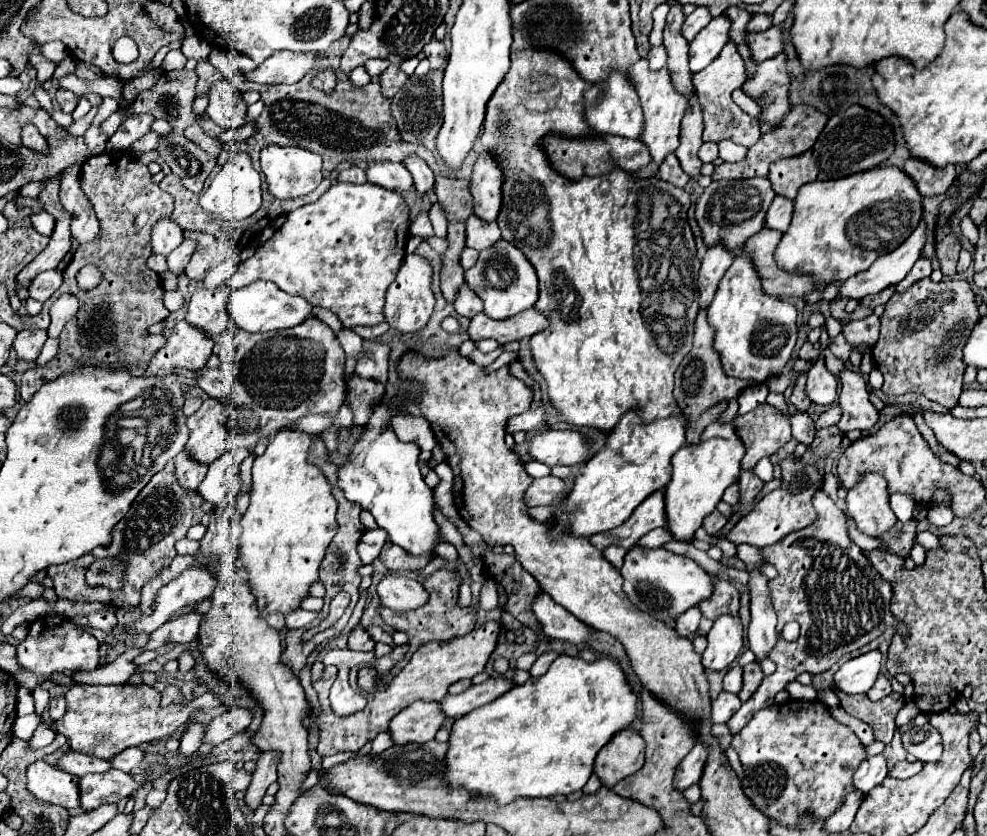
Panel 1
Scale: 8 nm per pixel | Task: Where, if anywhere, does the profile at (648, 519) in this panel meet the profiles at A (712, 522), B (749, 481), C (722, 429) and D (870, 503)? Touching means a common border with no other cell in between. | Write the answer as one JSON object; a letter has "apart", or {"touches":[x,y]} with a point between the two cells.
{"A":"apart","B":"apart","C":{"touches":[664,507]},"D":"apart"}

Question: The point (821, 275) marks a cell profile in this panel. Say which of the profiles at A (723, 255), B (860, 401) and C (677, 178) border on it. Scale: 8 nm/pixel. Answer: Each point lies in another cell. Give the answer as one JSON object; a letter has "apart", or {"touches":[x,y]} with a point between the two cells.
{"A":"apart","B":"apart","C":"apart"}

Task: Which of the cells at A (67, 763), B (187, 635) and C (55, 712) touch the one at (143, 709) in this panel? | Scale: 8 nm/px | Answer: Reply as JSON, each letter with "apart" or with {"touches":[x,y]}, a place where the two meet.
{"A":{"touches":[91,754]},"B":"apart","C":{"touches":[65,709]}}

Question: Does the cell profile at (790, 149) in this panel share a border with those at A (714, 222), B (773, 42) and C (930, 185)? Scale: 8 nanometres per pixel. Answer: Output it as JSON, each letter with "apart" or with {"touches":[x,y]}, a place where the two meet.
{"A":{"touches":[739,178]},"B":"apart","C":"apart"}

